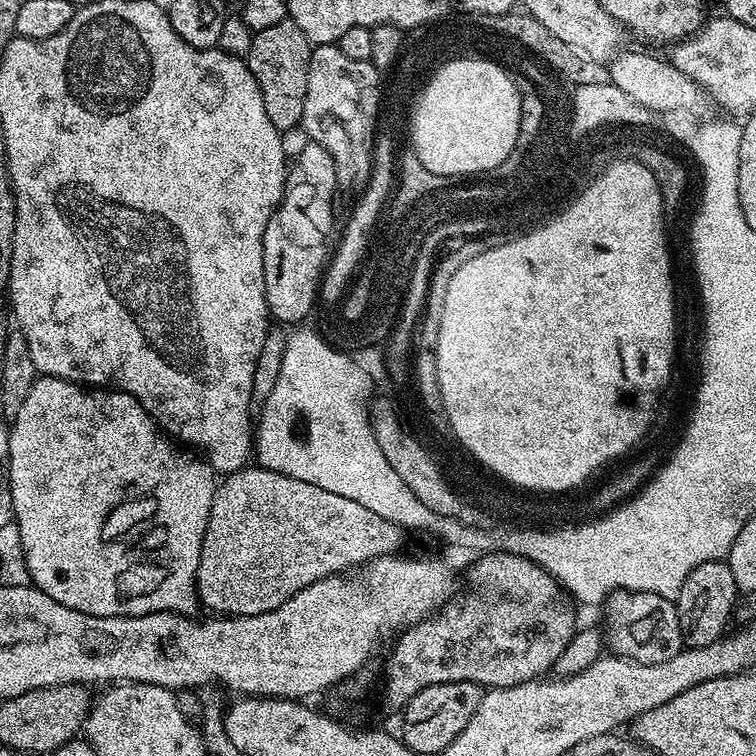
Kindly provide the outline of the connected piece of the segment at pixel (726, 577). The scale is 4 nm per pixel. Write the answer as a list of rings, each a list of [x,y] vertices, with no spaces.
[[[724,560],[702,562],[694,566],[694,570],[686,574],[686,582],[682,582],[682,590],[678,590],[678,598],[674,603],[683,647],[697,648],[718,642],[729,631],[728,619],[733,619],[738,603],[738,589],[734,574],[730,574],[730,566]]]

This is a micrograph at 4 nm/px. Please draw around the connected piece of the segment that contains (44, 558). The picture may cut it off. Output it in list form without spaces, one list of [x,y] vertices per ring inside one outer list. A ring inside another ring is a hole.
[[[40,376],[33,382],[22,408],[18,410],[10,426],[12,433],[8,436],[6,491],[12,496],[12,514],[21,530],[22,550],[25,552],[26,567],[34,587],[50,594],[54,602],[62,602],[62,606],[70,606],[70,610],[78,610],[91,616],[145,616],[155,612],[179,612],[181,616],[195,617],[196,608],[198,609],[196,575],[202,538],[206,534],[206,522],[210,518],[210,506],[218,483],[217,473],[212,471],[207,459],[173,443],[161,431],[151,414],[130,394],[115,390],[93,390],[53,376]]]

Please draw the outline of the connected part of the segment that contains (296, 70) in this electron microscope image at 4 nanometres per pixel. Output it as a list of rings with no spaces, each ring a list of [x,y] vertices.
[[[291,18],[278,22],[266,30],[255,33],[246,57],[246,63],[262,90],[262,102],[266,106],[266,118],[274,126],[287,130],[301,123],[306,106],[306,78],[310,70],[310,54],[313,45],[304,31]]]

